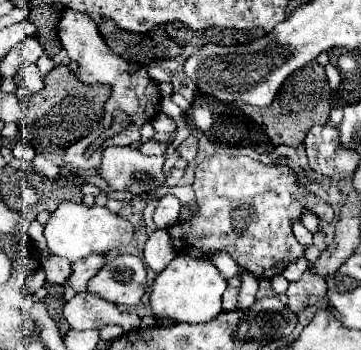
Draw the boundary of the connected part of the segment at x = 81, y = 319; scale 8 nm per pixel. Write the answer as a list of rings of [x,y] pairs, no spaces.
[[[79,292],[71,298],[65,308],[63,316],[73,330],[89,330],[89,328],[103,328],[107,324],[119,324],[125,332],[139,328],[141,318],[135,312],[121,312],[113,302],[97,298],[91,292]]]

